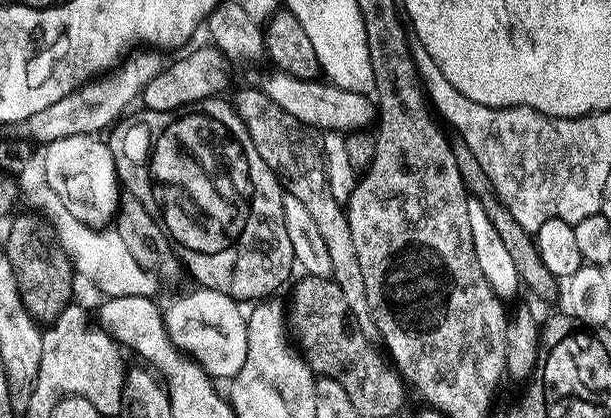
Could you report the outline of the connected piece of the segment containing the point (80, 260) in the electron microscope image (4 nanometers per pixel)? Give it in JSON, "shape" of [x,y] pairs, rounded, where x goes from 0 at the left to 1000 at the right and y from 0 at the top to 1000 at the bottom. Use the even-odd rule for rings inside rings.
{"shape":[[[69,407],[46,409],[31,416],[26,428],[34,483],[38,488],[43,483],[46,493],[69,505],[70,519],[82,524],[83,538],[95,550],[95,572],[101,579],[103,596],[100,593],[100,598],[105,603],[106,617],[115,622],[133,665],[136,658],[137,665],[149,667],[169,696],[169,708],[182,715],[223,711],[224,706],[245,711],[254,703],[250,696],[255,682],[259,684],[257,670],[244,651],[229,644],[229,634],[223,634],[216,605],[209,605],[209,596],[201,586],[198,572],[183,557],[157,562],[149,541],[133,533],[129,524],[121,524],[118,510],[111,510],[111,500],[105,500],[98,471],[92,471],[92,462],[79,443],[75,419]]]}

